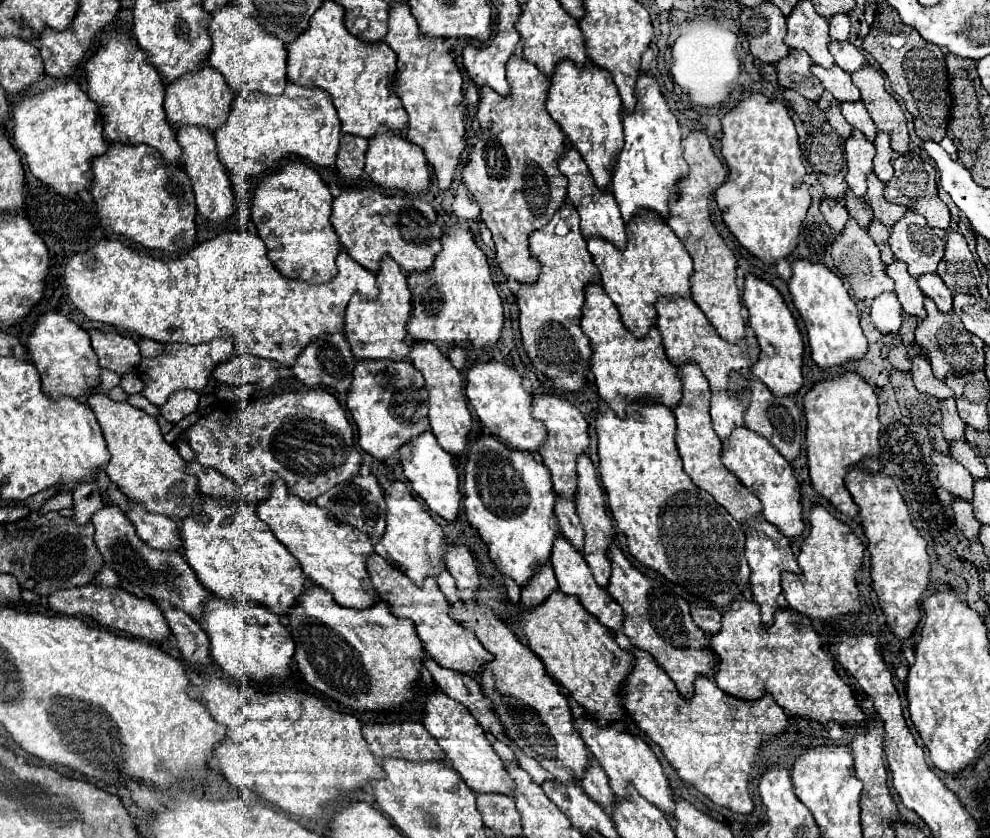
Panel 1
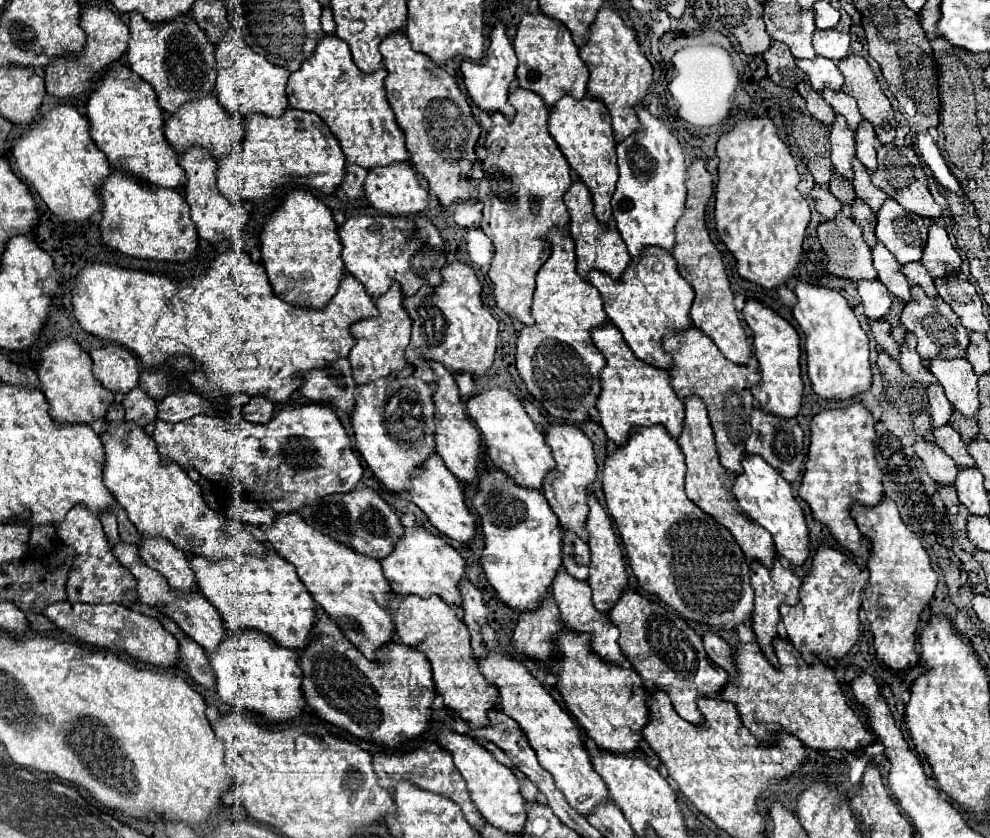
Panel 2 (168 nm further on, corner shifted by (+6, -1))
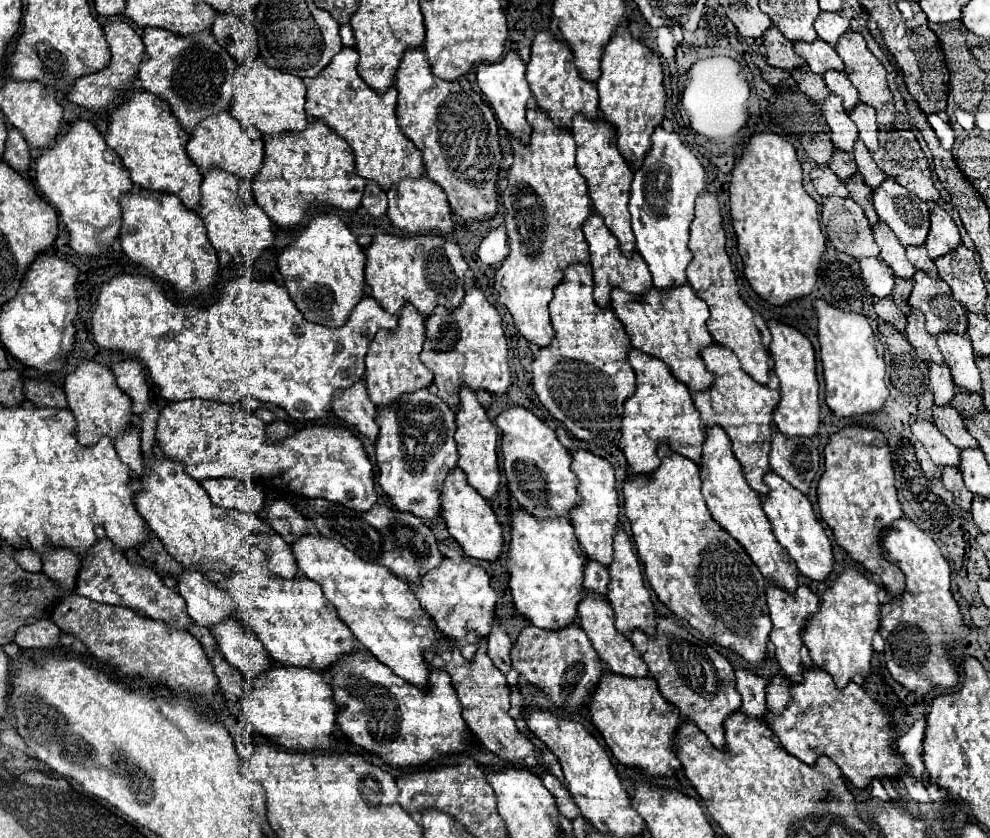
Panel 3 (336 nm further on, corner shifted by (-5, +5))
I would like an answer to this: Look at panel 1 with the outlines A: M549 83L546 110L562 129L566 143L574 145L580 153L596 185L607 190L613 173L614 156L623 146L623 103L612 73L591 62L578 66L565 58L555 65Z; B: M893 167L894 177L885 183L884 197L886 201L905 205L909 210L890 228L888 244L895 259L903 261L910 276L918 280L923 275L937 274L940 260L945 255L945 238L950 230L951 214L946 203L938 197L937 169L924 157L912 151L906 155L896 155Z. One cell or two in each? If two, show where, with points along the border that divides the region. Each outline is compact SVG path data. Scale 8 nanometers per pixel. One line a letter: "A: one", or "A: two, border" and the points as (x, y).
A: one
B: two, border (908, 210), (919, 214), (930, 226), (941, 229), (945, 233)

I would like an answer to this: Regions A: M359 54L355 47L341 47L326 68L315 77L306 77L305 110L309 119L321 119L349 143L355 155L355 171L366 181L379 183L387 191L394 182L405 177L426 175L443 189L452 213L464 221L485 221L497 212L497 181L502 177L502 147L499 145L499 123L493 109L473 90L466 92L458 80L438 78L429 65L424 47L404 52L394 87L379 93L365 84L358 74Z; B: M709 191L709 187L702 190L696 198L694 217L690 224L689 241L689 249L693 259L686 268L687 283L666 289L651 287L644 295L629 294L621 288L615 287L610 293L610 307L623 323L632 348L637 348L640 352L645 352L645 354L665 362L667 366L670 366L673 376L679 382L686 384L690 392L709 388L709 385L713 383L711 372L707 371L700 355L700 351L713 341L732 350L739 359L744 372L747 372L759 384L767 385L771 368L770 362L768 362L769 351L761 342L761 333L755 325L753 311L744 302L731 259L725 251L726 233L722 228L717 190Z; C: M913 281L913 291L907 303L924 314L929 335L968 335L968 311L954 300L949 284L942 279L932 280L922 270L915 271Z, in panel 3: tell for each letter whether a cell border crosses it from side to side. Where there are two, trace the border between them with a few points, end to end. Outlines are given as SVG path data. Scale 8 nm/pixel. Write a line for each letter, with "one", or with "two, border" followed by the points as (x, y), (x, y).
A: two, border (394, 86), (397, 93), (395, 113), (398, 126), (421, 152), (425, 173)
B: two, border (687, 283), (708, 307), (709, 315), (705, 325), (714, 340)
C: one

